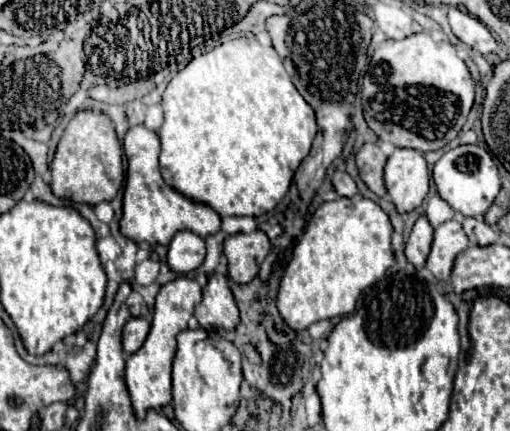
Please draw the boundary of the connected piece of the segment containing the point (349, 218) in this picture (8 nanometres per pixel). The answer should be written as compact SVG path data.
M339 197L323 203L311 217L281 277L277 307L285 323L303 331L315 321L343 317L355 309L363 289L373 285L395 263L387 213L365 197Z

